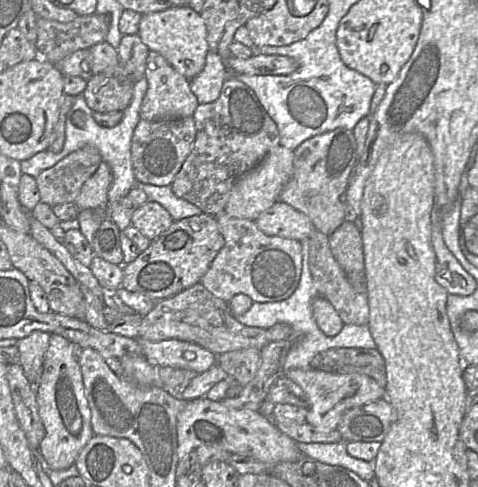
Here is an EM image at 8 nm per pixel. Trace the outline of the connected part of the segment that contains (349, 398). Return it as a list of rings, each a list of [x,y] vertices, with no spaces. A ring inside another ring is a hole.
[[[306,368],[288,370],[284,376],[296,383],[306,394],[310,403],[306,423],[320,432],[337,429],[342,415],[347,410],[385,398],[385,388],[364,374],[334,374]]]

